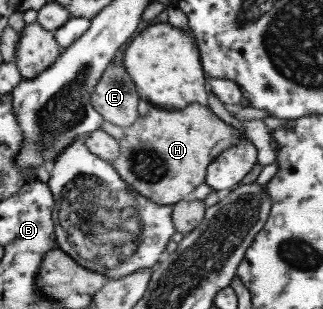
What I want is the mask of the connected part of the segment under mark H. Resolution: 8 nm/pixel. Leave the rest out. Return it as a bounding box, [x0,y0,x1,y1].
[110,104,246,206]

